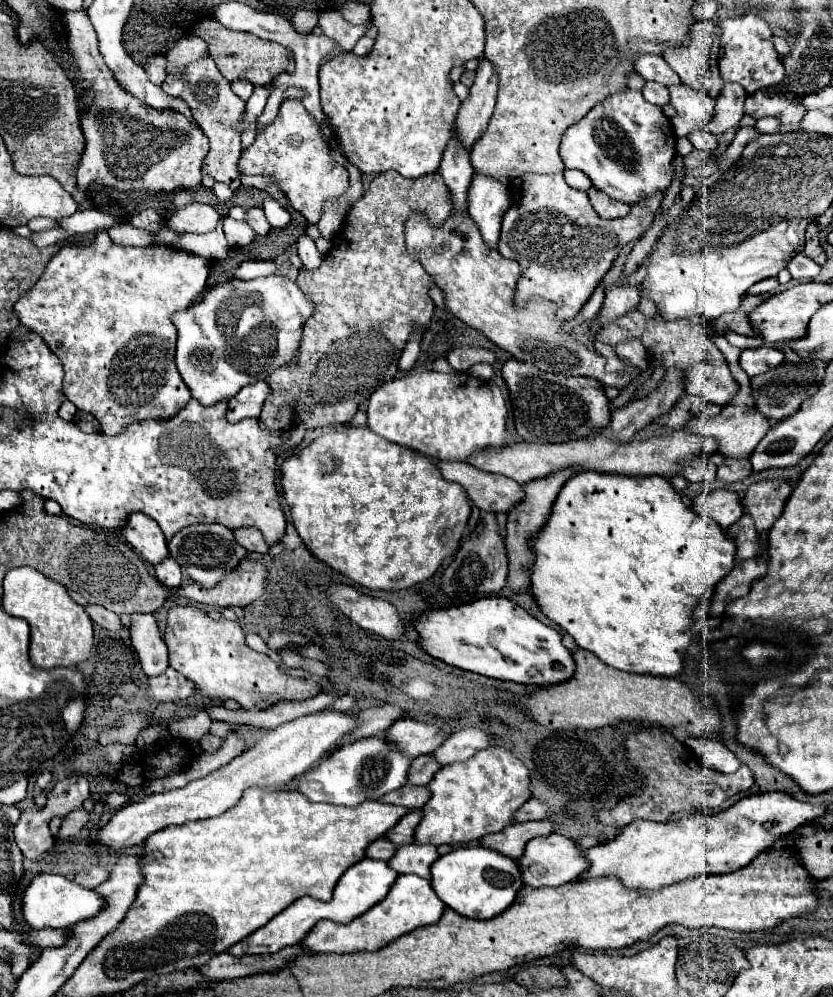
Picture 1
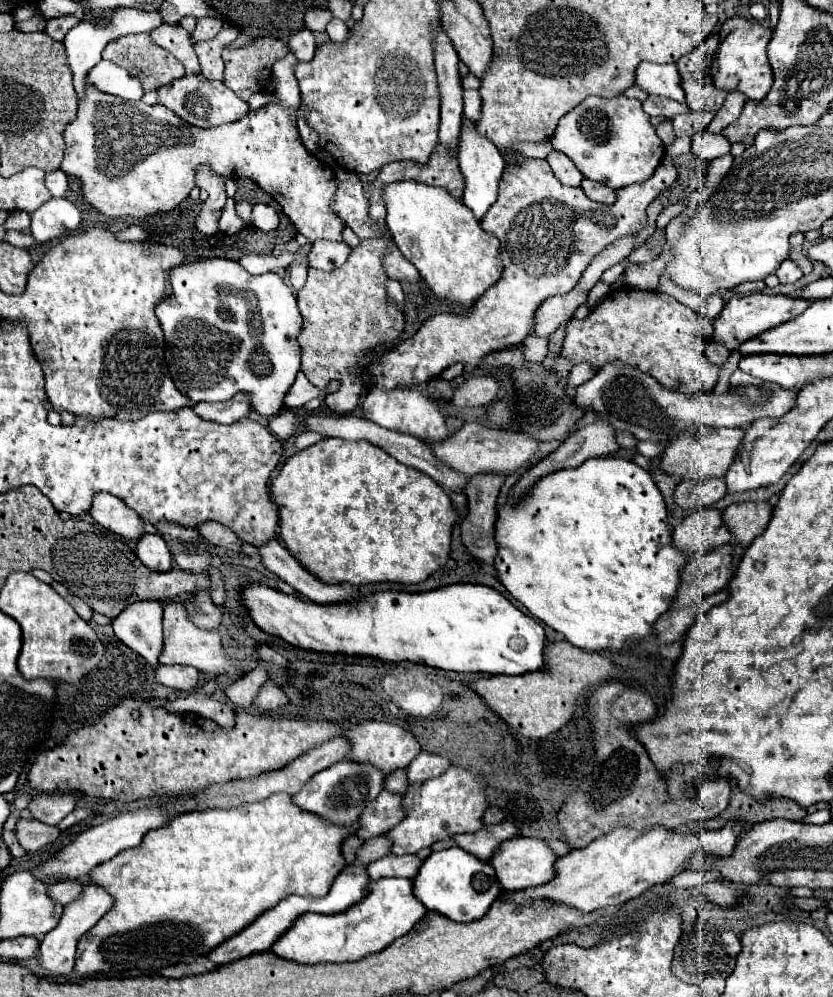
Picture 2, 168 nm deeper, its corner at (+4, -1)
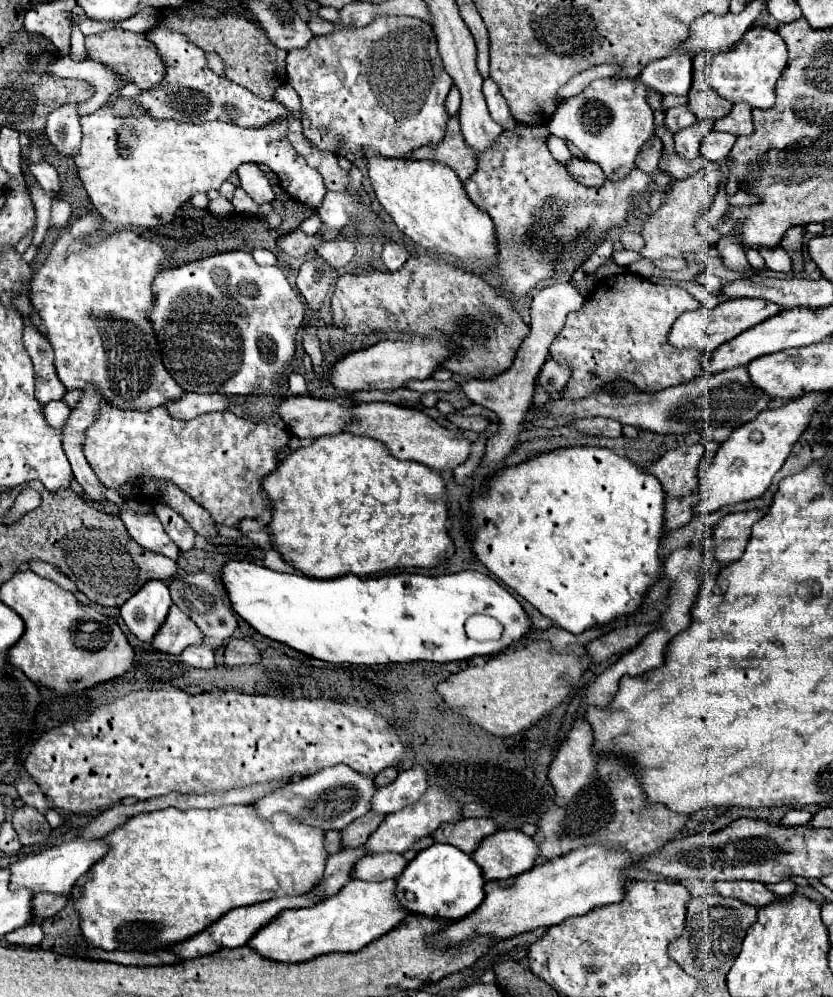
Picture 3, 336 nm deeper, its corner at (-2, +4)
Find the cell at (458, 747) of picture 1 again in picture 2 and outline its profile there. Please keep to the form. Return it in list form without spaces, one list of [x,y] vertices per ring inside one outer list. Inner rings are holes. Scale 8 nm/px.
[[[420,753],[410,765],[408,765],[408,787],[414,783],[422,783],[426,779],[438,777],[450,767],[448,759],[442,759],[432,753]]]

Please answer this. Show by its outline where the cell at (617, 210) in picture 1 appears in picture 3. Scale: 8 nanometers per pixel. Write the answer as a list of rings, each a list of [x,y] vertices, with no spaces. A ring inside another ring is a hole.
[[[574,158],[574,160],[568,162],[566,168],[568,168],[568,172],[572,172],[572,176],[574,176],[578,182],[582,182],[582,184],[586,184],[586,186],[598,188],[598,186],[602,186],[602,184],[606,182],[606,176],[604,176],[602,168],[600,168],[598,164],[594,164],[594,162]]]

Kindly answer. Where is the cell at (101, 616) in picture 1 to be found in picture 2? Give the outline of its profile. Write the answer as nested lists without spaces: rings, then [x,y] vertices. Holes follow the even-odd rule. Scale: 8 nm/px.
[[[56,581],[52,583],[52,587],[54,587],[54,589],[56,589],[56,591],[58,591],[58,593],[60,593],[60,595],[62,595],[62,597],[64,597],[72,607],[74,607],[74,611],[76,611],[82,619],[86,619],[86,621],[92,619],[92,609],[90,609],[90,607],[88,607],[80,597],[72,595],[64,585],[60,585],[60,583],[56,583]]]

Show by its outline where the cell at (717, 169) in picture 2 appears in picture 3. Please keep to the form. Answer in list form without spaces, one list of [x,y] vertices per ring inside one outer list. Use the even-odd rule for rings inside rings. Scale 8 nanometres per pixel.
[[[668,256],[668,258],[662,258],[662,260],[658,260],[658,262],[654,262],[658,268],[662,268],[662,270],[678,270],[678,268],[684,268],[686,264],[688,264],[688,260],[686,258],[672,258],[672,256]]]

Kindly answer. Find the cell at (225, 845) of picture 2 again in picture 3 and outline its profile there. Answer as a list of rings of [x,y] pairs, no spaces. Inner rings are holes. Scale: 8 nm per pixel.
[[[250,804],[184,812],[164,808],[150,814],[138,814],[108,834],[106,840],[112,846],[108,856],[96,862],[92,870],[76,882],[72,900],[82,918],[80,926],[84,938],[92,946],[108,952],[158,952],[204,932],[234,908],[280,896],[308,894],[320,884],[324,864],[330,856],[324,830],[312,828],[302,820],[292,820],[286,812],[260,818]]]

